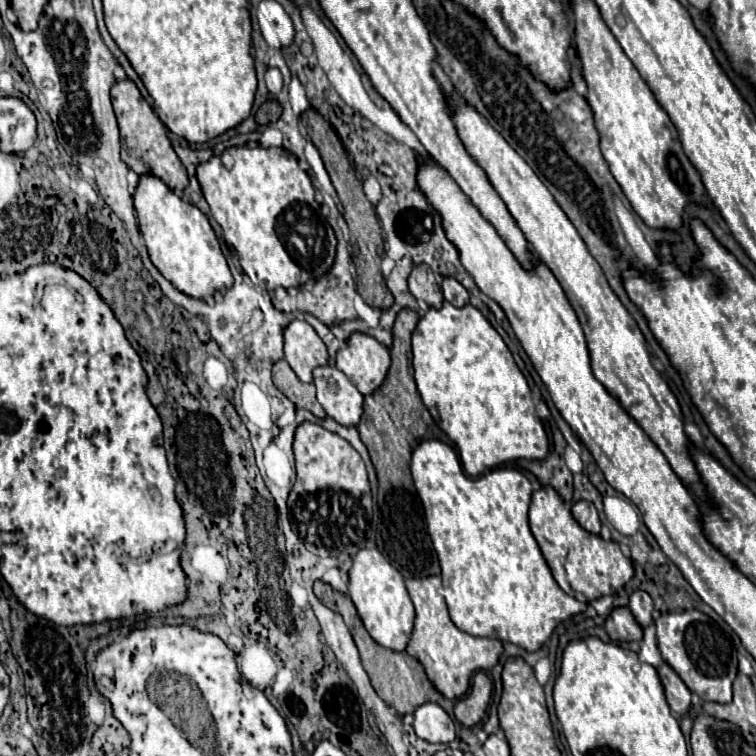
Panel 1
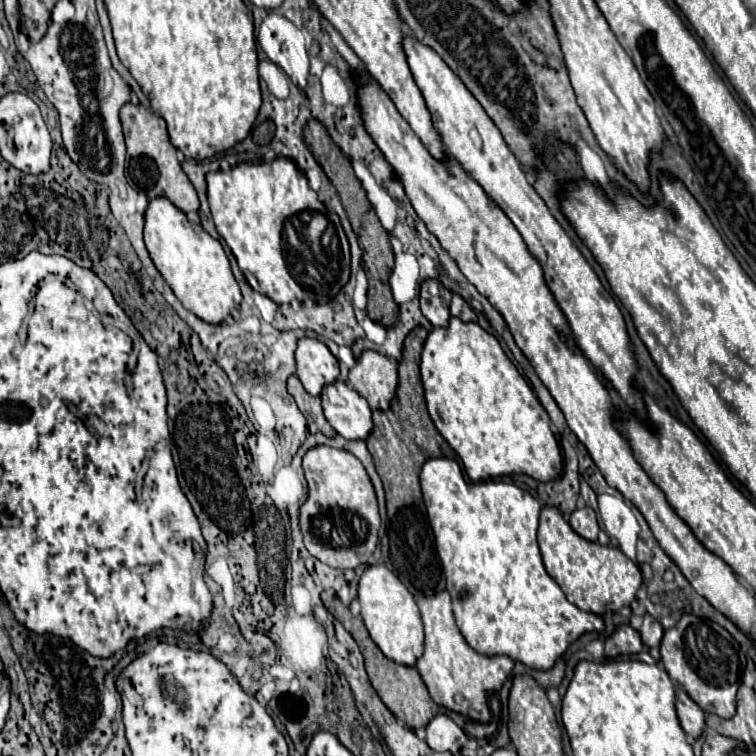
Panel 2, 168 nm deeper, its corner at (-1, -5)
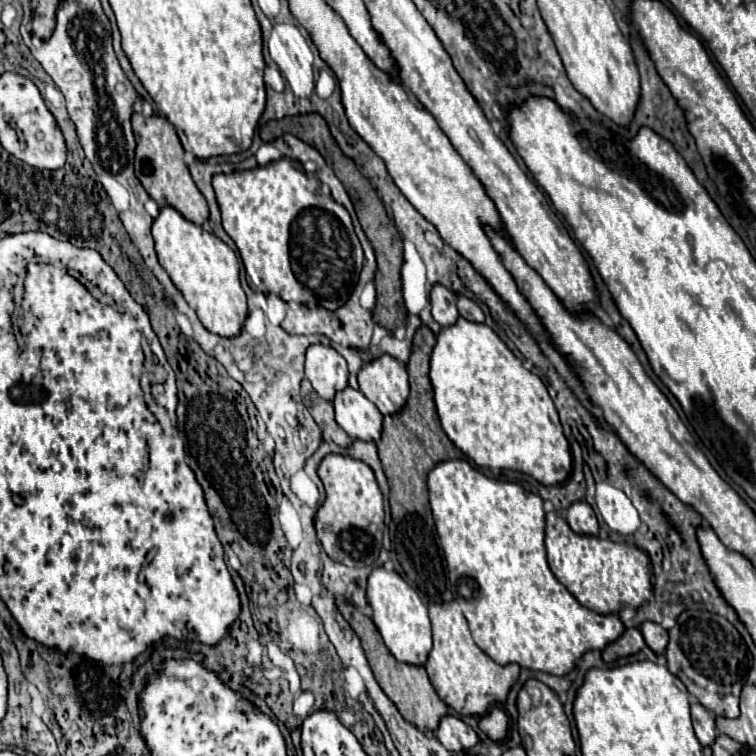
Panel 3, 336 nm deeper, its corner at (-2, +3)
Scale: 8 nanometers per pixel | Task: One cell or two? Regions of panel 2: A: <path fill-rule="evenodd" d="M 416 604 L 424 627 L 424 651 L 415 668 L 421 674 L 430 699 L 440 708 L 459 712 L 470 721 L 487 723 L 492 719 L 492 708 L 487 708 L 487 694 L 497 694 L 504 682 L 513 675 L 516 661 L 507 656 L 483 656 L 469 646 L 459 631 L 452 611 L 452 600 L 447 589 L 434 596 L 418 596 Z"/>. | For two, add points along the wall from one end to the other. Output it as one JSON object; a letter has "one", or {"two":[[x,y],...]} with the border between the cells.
{"A":"one"}

